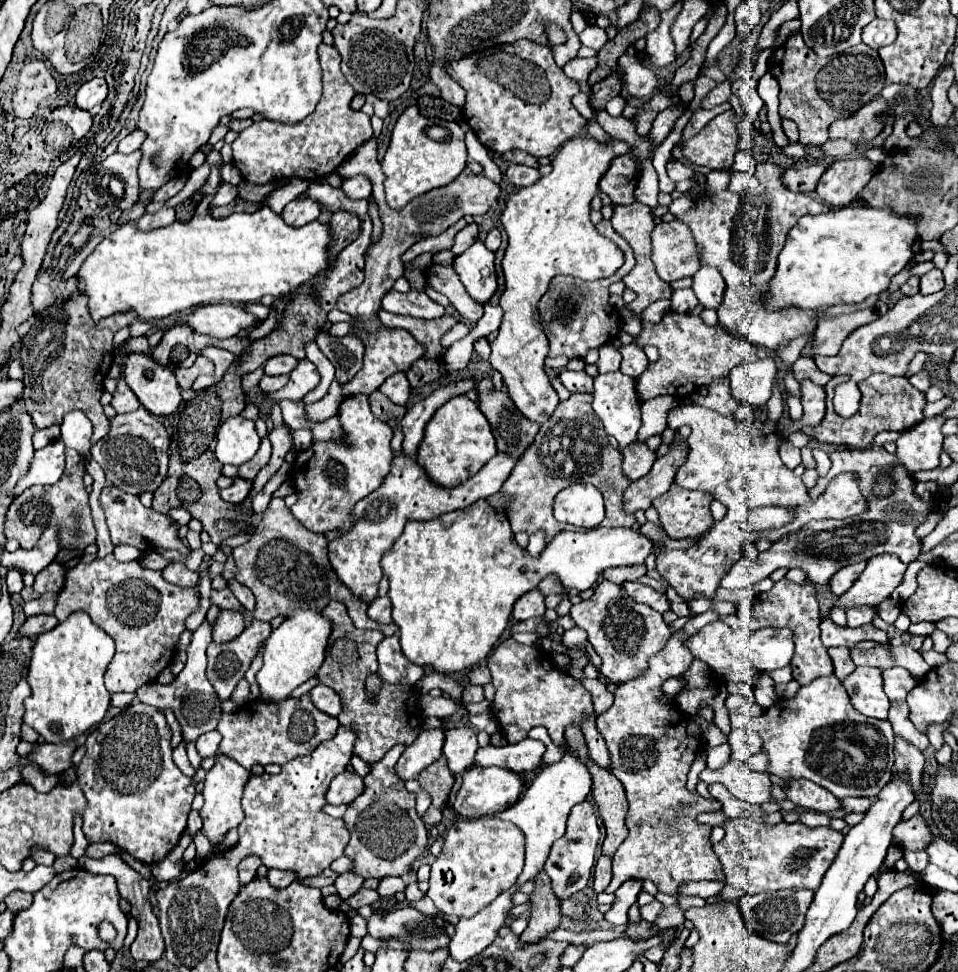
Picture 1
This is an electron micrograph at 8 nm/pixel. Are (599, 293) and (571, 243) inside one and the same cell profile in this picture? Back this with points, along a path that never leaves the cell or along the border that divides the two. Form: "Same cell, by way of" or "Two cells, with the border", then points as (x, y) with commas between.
Two cells, with the border (550, 286), (553, 278), (556, 278), (558, 275), (569, 275), (584, 281), (593, 281), (612, 276), (623, 265), (624, 256)

